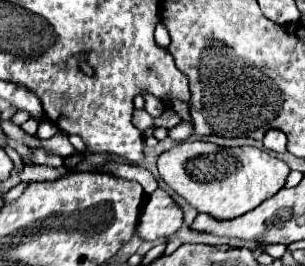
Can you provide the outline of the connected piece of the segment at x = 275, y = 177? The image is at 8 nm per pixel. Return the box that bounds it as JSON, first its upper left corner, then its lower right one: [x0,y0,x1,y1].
[157,140,289,220]

